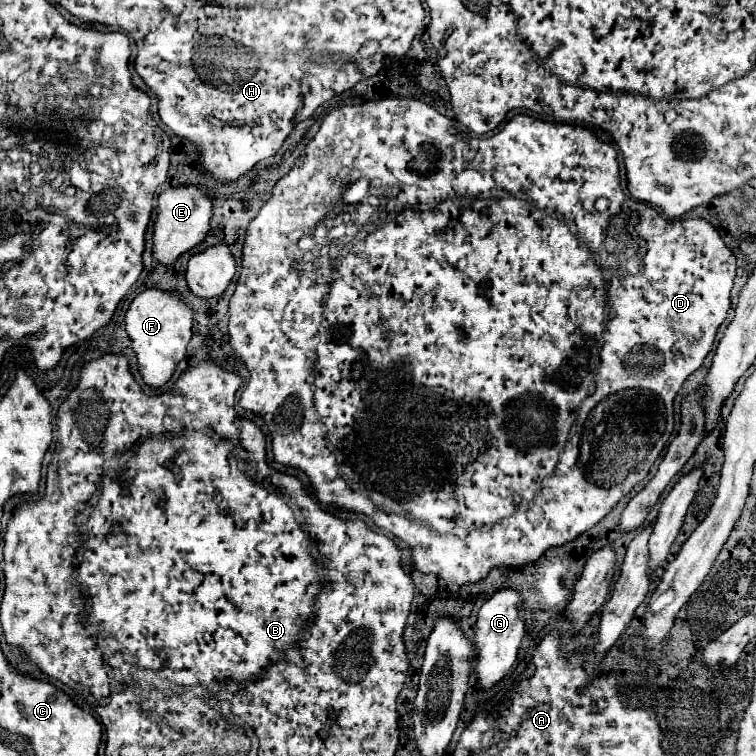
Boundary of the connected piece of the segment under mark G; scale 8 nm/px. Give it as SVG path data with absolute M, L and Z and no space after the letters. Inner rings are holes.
M499 588L481 606L475 630L475 648L477 648L475 672L481 688L491 688L495 682L499 682L517 660L517 652L525 636L525 618L521 618L521 610L523 610L521 594L513 588Z

